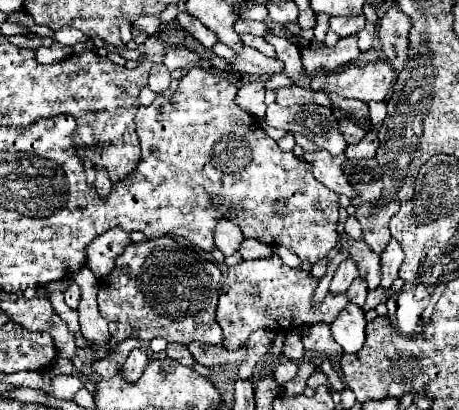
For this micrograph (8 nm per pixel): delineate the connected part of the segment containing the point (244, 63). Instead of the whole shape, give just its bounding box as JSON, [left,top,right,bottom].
[229,46,283,76]

